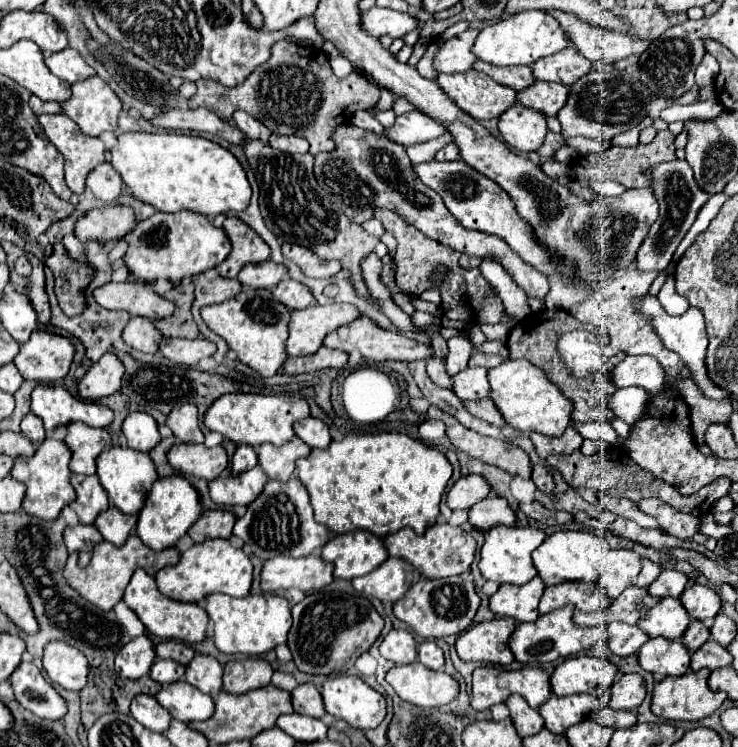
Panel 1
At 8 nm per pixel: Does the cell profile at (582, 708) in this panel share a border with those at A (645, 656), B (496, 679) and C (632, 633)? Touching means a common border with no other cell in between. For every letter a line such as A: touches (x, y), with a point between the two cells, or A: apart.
A: apart
B: touches (544, 701)
C: apart

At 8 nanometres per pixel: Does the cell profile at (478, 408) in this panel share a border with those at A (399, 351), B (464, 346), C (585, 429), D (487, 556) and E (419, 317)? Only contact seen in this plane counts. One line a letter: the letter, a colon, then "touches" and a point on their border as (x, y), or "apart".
A: apart
B: apart
C: apart
D: apart
E: apart

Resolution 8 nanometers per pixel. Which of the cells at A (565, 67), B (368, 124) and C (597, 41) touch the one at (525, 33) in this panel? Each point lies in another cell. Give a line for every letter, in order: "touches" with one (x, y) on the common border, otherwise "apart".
A: touches (549, 54)
B: apart
C: touches (558, 22)

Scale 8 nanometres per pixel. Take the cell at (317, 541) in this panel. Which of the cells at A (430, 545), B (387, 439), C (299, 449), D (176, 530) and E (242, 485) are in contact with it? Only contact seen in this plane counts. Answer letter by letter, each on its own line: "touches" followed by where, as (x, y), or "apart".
A: apart
B: touches (311, 505)
C: touches (281, 481)
D: apart
E: touches (259, 494)

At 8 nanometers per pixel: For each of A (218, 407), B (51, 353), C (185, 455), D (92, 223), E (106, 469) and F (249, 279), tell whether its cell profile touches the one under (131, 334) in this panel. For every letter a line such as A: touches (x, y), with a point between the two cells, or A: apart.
A: apart
B: apart
C: apart
D: apart
E: apart
F: apart

